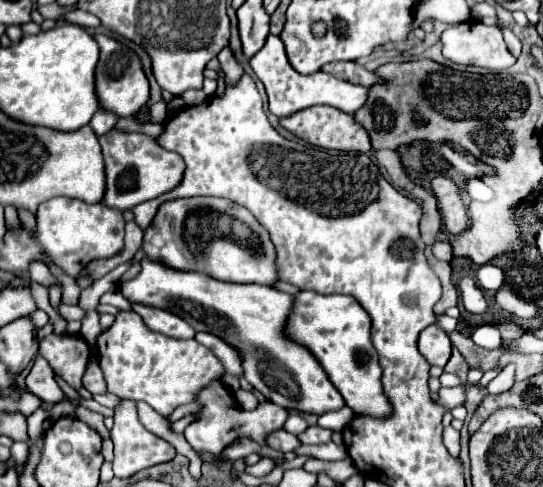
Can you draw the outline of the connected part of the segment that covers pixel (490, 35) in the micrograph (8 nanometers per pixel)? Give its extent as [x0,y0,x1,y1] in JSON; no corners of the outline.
[441,19,515,69]

